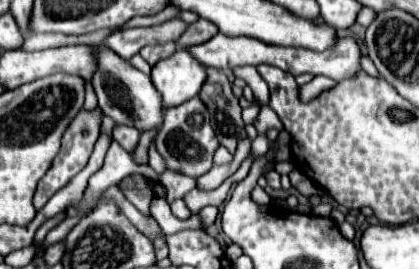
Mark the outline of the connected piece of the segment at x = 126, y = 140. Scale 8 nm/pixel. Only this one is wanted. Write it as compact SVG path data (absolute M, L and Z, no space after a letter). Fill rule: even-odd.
M115 125L113 127L113 139L123 147L127 149L129 153L135 149L135 143L139 139L139 131L135 127L129 127L129 125Z

